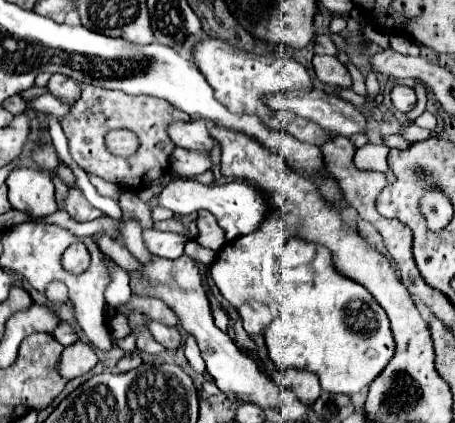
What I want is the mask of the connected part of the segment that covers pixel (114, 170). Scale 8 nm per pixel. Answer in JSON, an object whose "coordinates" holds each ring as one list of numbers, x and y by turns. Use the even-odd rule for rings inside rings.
{"coordinates":[[80,83,82,95,80,99,72,105,70,113,60,119,62,131,68,137,68,147,72,153,72,159,92,175,102,177,104,181,110,181,114,185,120,185,130,191,140,191,150,187,148,183,164,177,170,167,170,155,176,149,172,139,168,137,168,127,176,121,190,121,190,115,172,107,168,101,150,97,150,95,126,95,122,91,108,91,96,85],[110,129,132,129,138,139,140,147,138,153,124,159,124,157,114,157,108,153,104,145,104,135]]}

